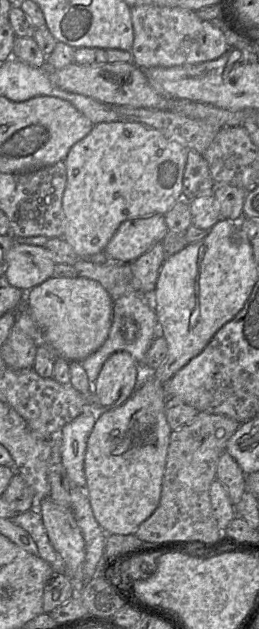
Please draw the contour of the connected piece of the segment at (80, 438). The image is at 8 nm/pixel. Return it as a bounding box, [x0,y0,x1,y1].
[58,402,103,488]

